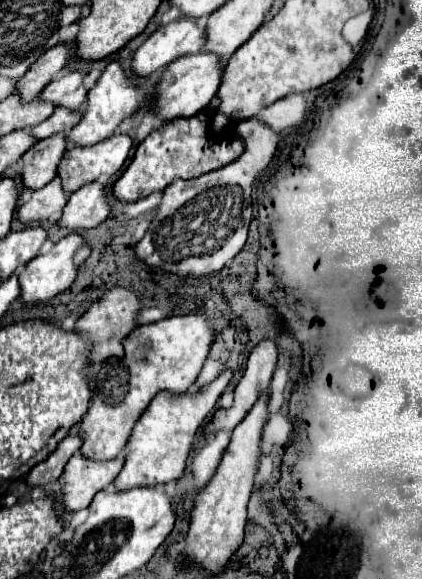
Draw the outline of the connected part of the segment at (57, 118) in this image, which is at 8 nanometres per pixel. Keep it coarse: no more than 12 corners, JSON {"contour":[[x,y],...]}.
{"contour":[[58,106],[46,122],[32,128],[36,140],[70,132],[82,110]]}

